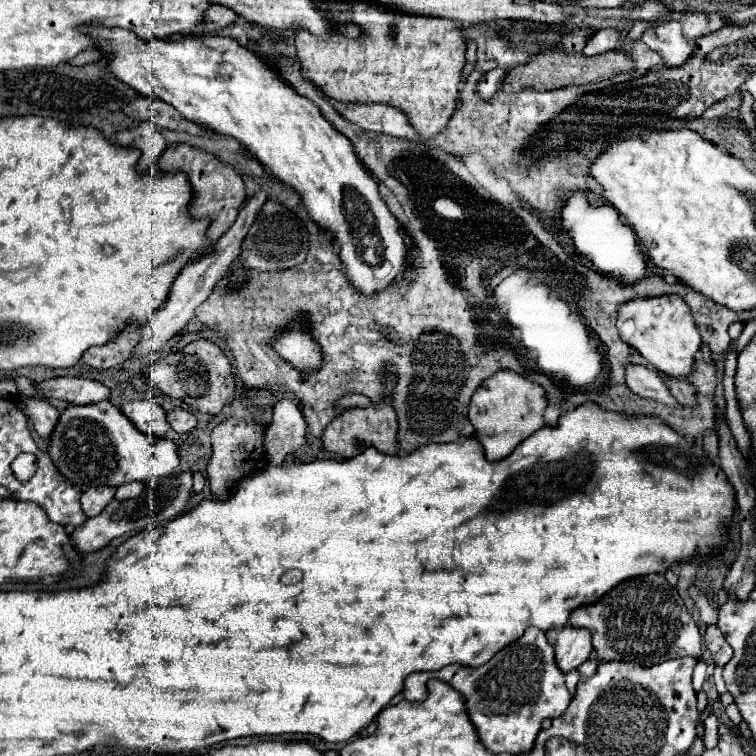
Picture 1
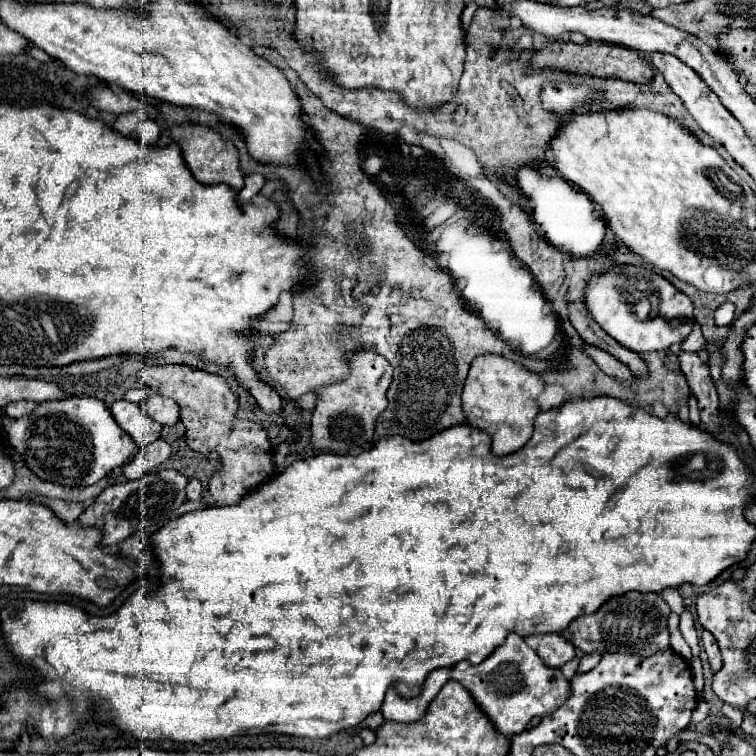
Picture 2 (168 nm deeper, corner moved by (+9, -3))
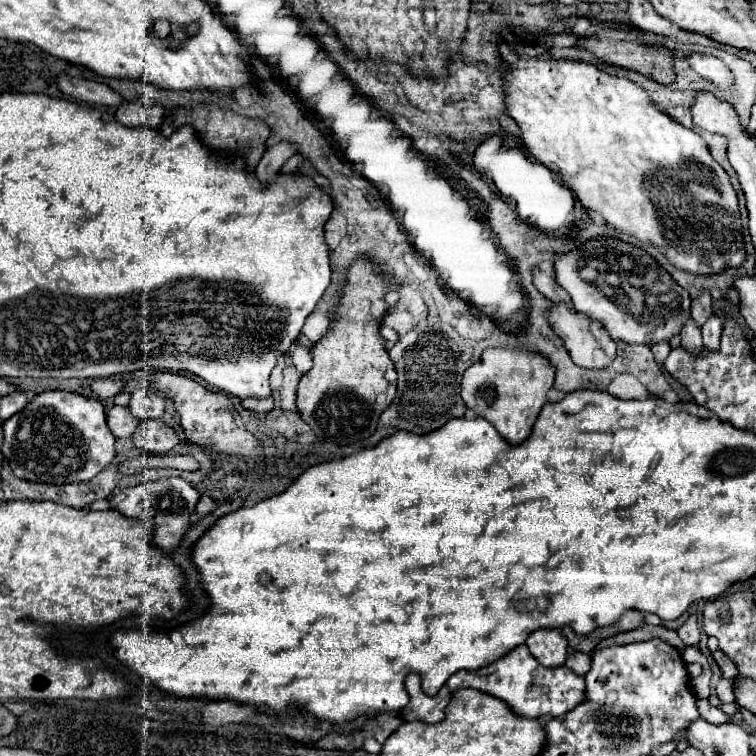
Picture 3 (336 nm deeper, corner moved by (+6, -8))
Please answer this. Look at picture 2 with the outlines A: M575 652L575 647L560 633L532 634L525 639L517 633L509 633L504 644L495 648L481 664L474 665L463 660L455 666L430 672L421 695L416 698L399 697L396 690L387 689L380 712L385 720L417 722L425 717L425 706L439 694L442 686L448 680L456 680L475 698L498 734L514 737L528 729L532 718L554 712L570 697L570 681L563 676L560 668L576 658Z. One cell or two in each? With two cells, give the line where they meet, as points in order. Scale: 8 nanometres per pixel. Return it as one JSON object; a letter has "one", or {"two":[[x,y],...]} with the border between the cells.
{"A":{"two":[[525,639],[524,641],[547,665],[559,668]]}}

